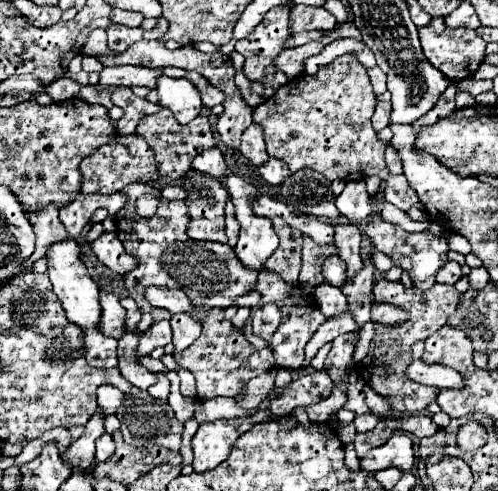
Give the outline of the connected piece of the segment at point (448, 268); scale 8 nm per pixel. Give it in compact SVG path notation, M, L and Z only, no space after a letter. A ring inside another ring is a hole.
M446 262L436 276L436 282L444 282L444 284L456 284L460 280L462 272L460 272L460 264L458 262Z

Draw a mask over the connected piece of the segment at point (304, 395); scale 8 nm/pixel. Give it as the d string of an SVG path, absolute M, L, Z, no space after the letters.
M322 368L322 370L314 370L312 374L300 376L298 380L292 380L282 390L274 386L272 392L266 394L266 400L274 416L288 416L298 406L310 406L328 398L332 388L334 388L334 382L328 370Z

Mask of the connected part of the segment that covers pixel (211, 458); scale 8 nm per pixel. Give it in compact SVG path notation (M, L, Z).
M232 418L232 420L216 420L200 424L198 432L192 438L194 470L206 472L224 462L238 436L250 430L250 426L252 426L250 418Z

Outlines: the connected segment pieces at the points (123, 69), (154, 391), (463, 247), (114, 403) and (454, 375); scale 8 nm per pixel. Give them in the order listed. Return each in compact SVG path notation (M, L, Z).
M106 66L100 72L100 86L156 86L156 78L162 76L162 72L156 68L144 68L144 66Z
M158 373L158 382L148 388L148 393L154 398L166 400L170 394L170 381L164 374Z
M456 232L448 234L448 246L450 250L458 250L460 254L468 254L470 252L470 242L464 236L456 234Z
M102 384L98 388L98 406L104 410L104 414L114 414L122 406L124 392L120 392L112 384Z
M420 358L414 360L412 366L408 366L408 374L412 380L416 380L420 384L428 384L428 386L456 388L456 390L460 390L460 386L464 386L462 374L458 374L454 368L440 366L440 364L428 364L428 362L422 362Z

